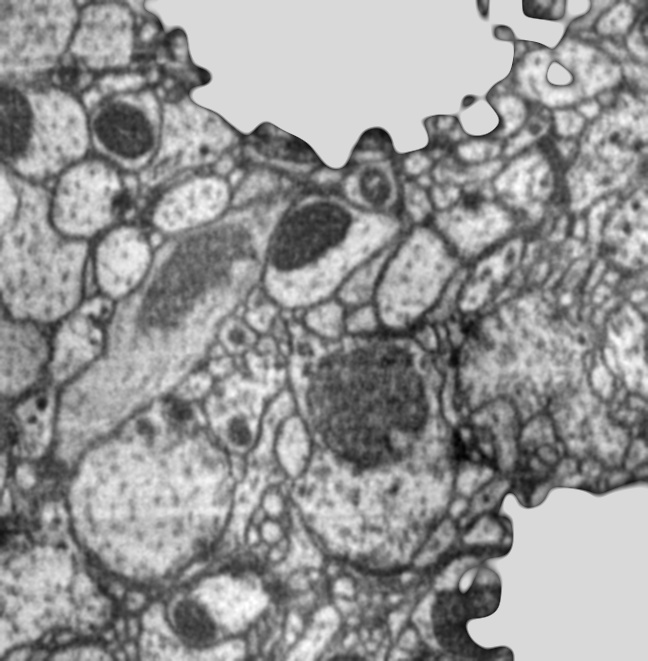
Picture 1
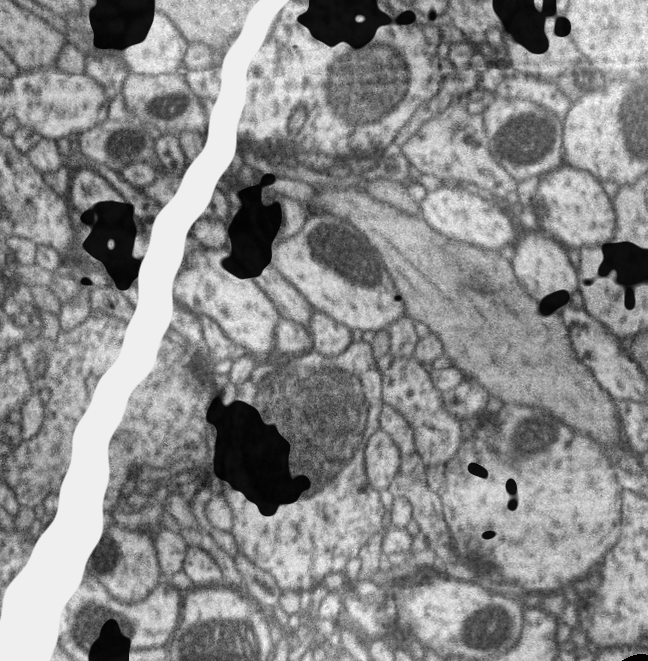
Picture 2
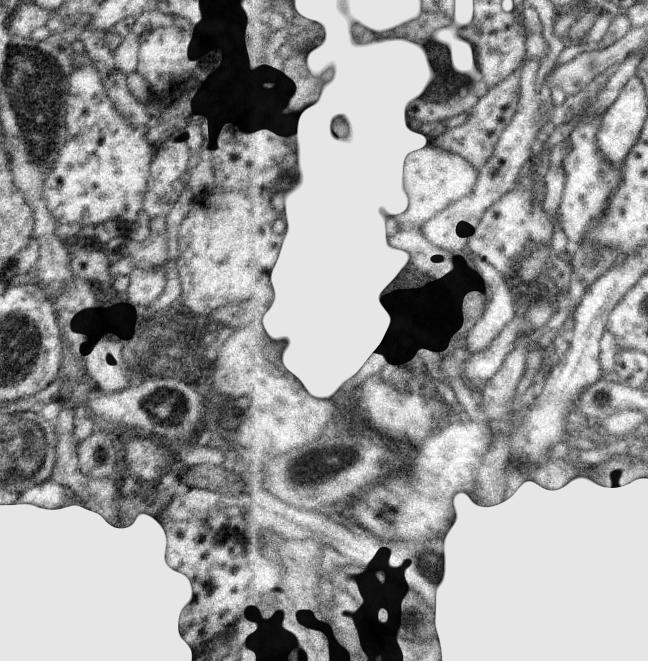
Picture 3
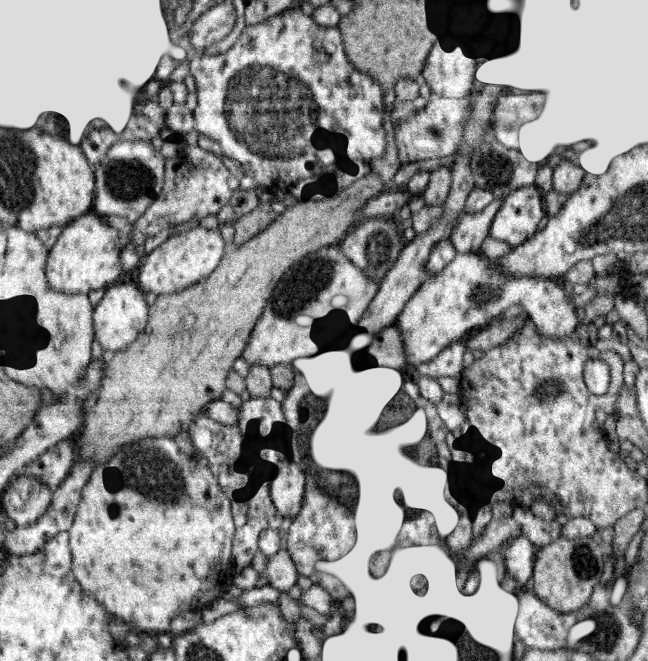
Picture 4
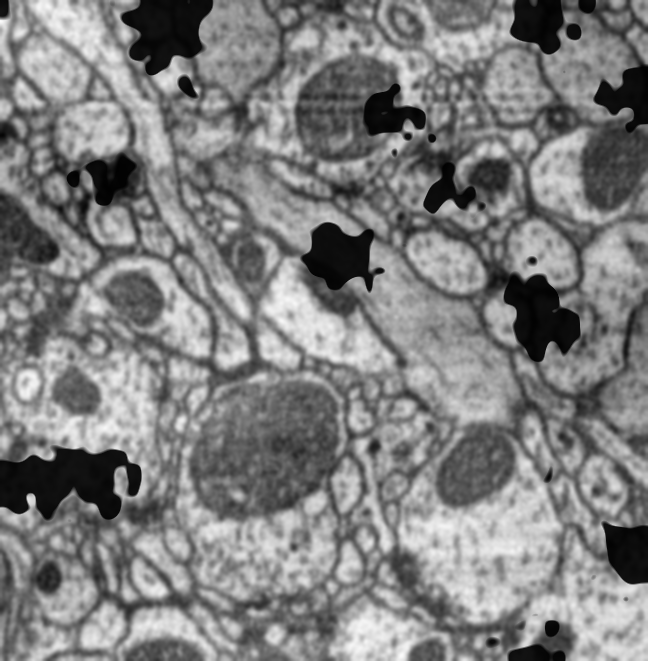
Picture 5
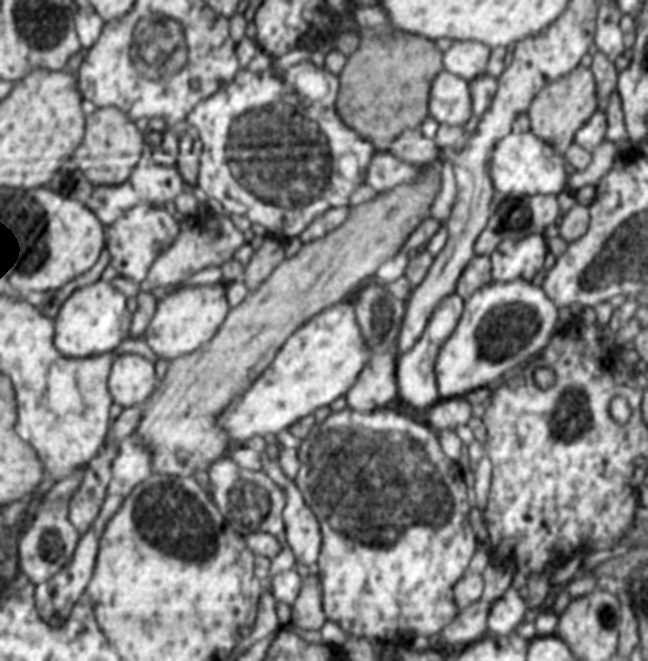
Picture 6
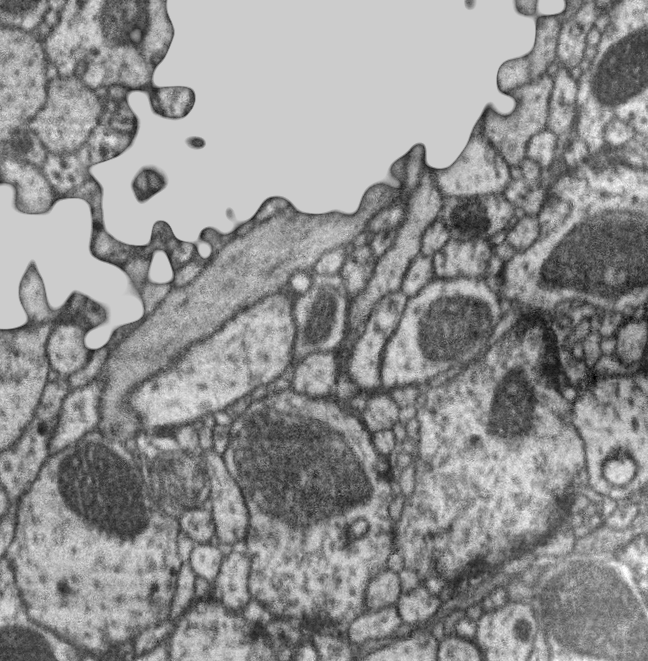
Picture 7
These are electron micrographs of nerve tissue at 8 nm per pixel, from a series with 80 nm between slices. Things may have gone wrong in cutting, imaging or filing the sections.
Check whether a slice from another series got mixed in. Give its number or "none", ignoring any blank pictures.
3

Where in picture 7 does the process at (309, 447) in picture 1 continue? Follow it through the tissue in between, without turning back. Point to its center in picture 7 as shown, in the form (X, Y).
(228, 503)

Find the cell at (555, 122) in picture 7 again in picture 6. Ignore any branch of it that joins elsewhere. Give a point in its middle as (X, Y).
(606, 77)

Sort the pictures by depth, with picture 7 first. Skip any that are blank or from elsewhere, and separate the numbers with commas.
7, 6, 5, 4, 2, 1

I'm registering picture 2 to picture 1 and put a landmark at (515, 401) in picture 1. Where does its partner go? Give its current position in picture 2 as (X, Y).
(157, 437)

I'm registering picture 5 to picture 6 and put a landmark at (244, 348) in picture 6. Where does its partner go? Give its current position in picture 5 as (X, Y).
(395, 298)

